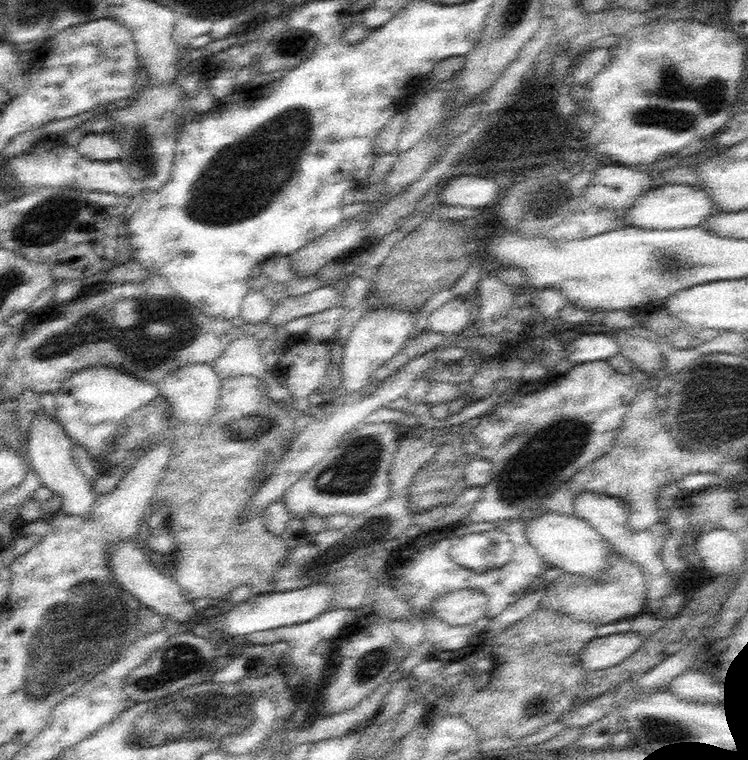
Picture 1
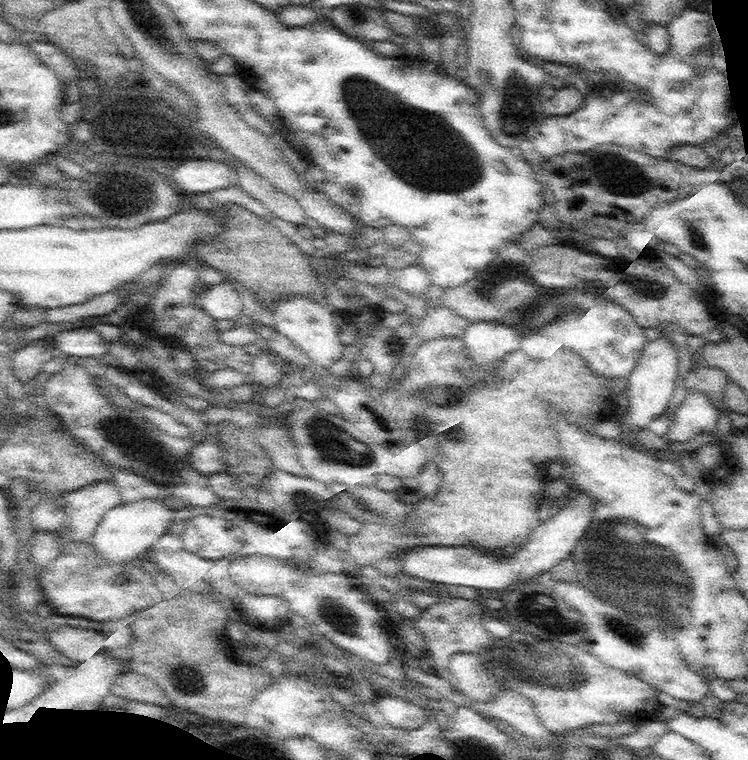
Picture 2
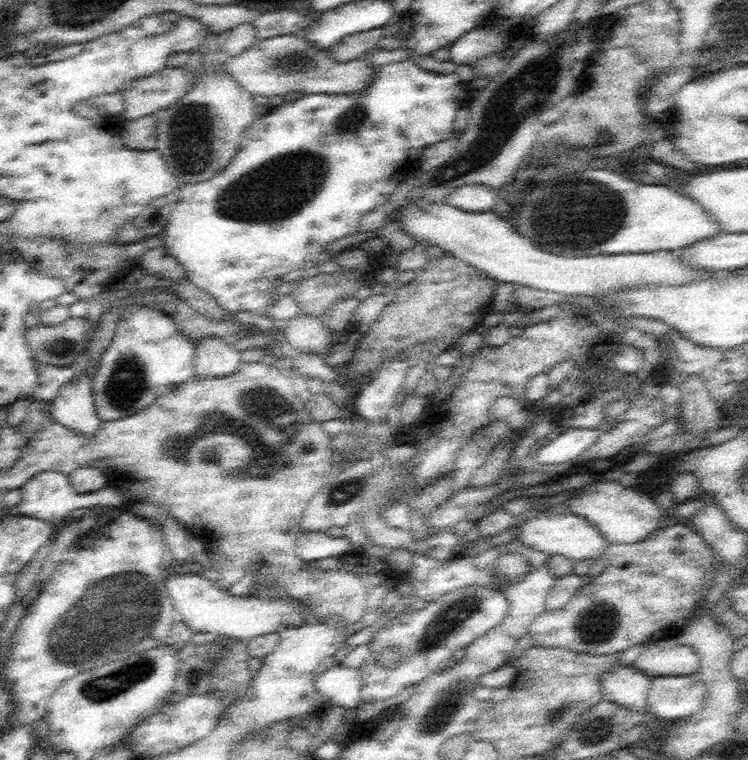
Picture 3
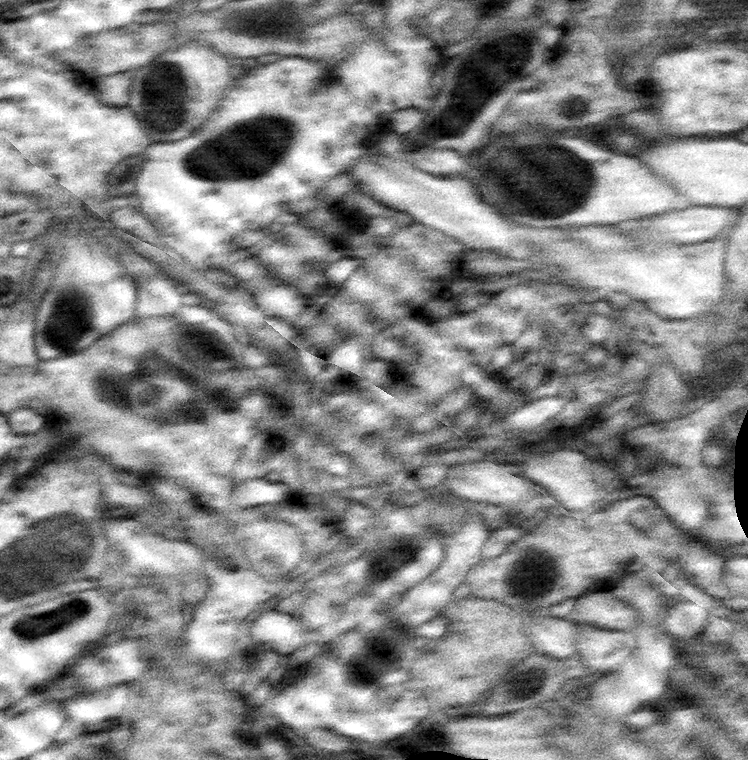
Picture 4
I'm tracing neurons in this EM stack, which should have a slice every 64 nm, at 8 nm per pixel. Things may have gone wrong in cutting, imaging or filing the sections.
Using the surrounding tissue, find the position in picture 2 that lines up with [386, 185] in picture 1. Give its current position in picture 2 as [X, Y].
[277, 165]

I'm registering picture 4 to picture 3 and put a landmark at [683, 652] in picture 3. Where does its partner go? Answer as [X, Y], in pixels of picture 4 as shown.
[617, 607]

